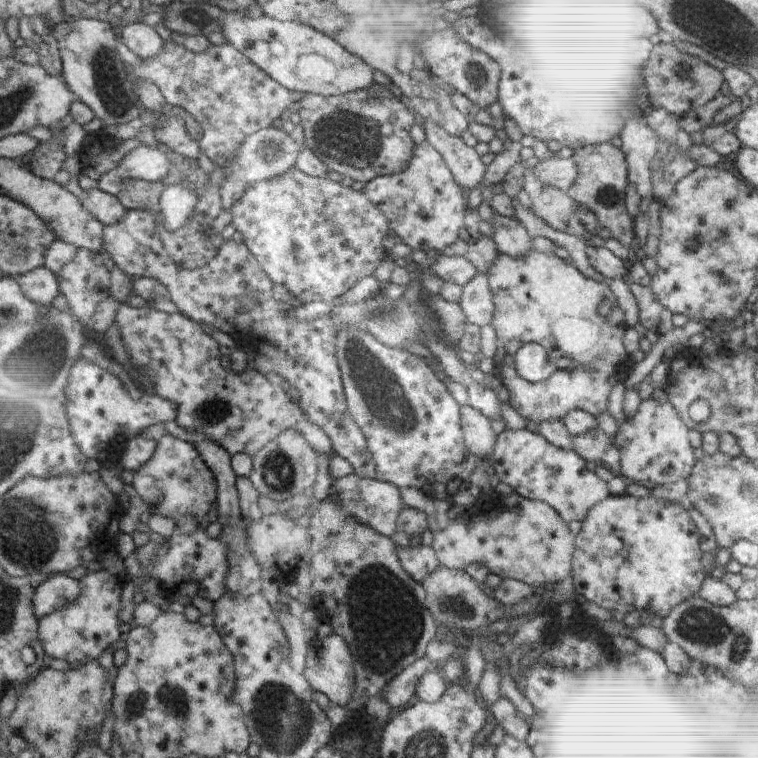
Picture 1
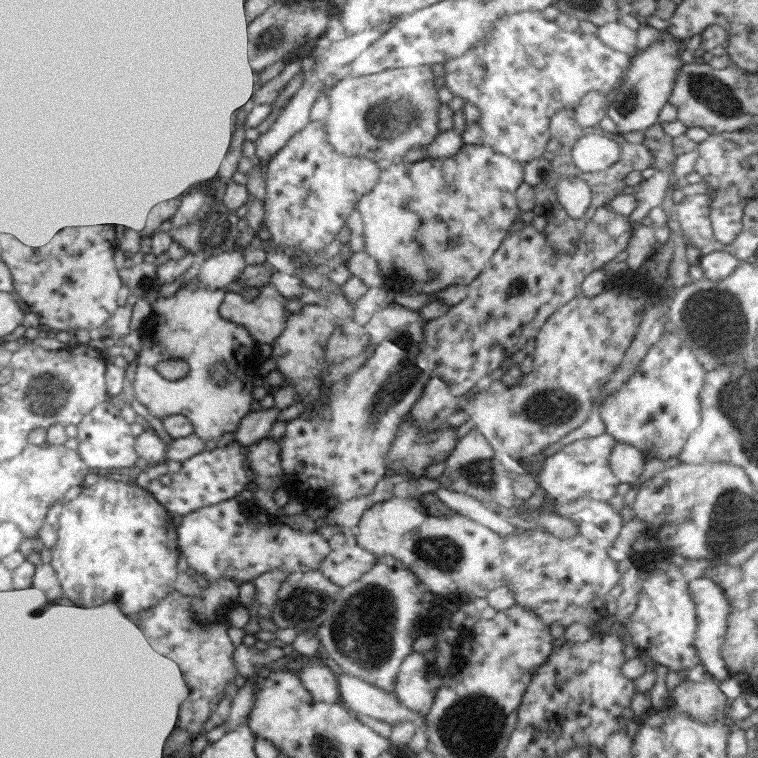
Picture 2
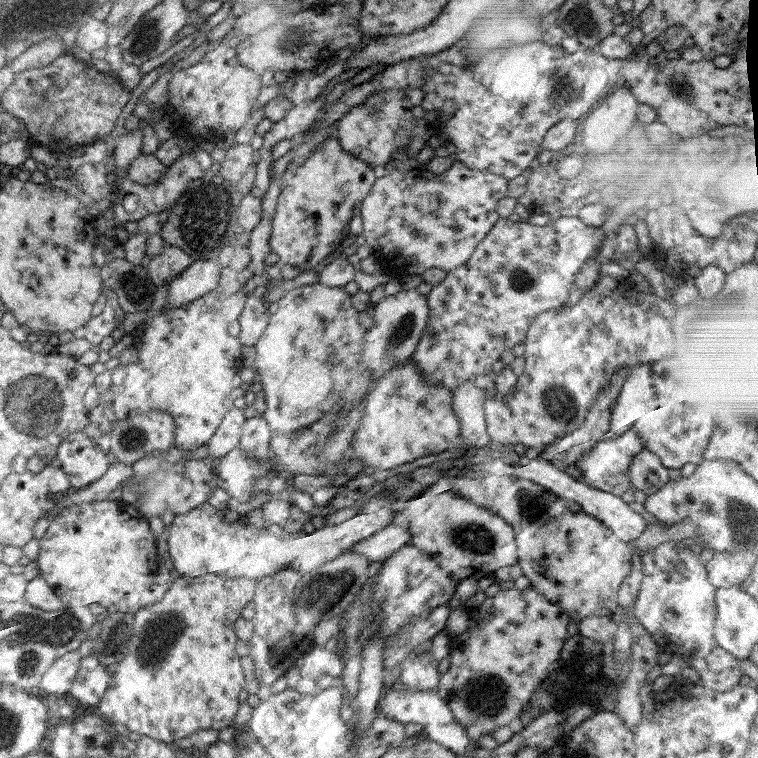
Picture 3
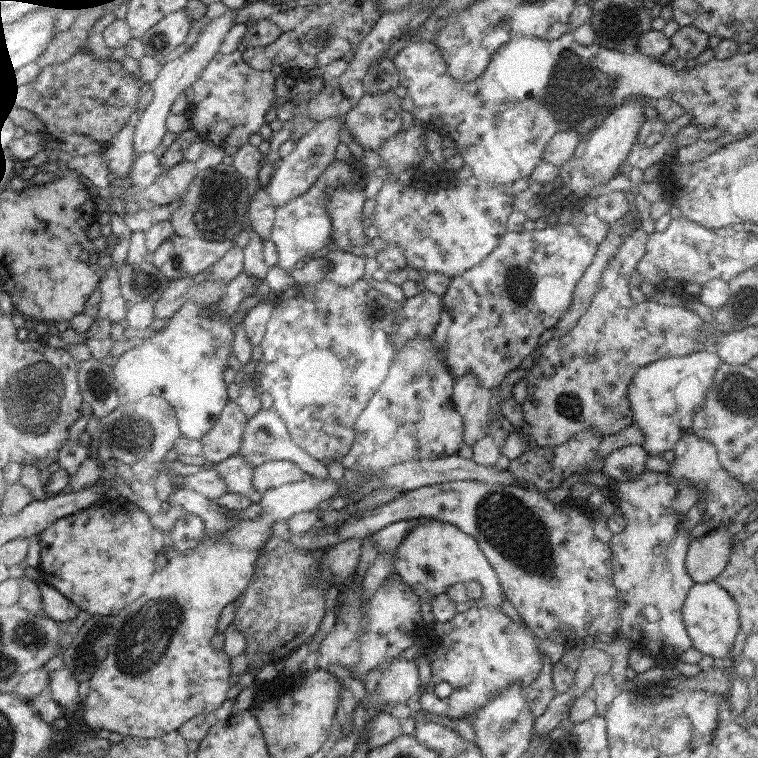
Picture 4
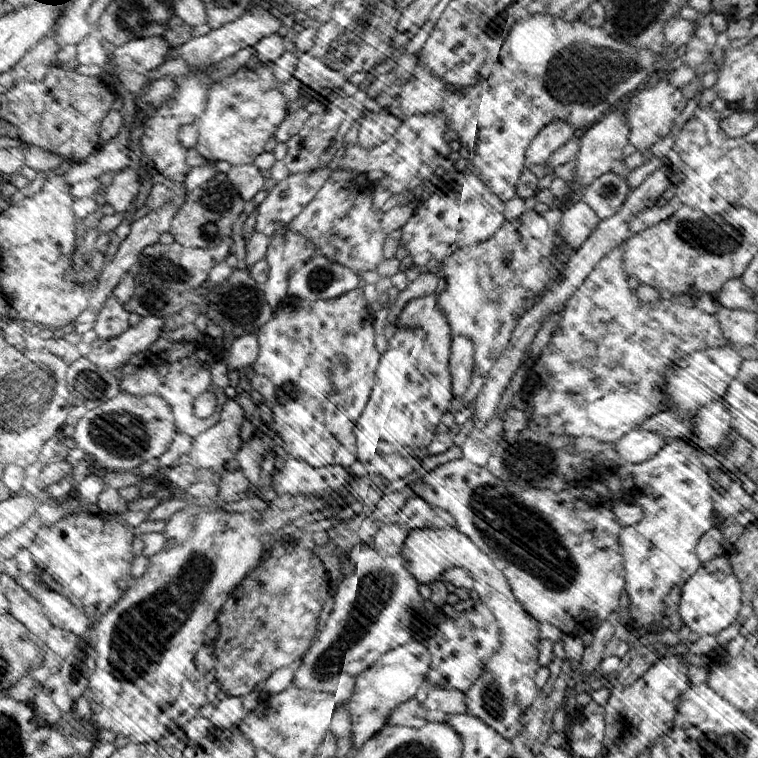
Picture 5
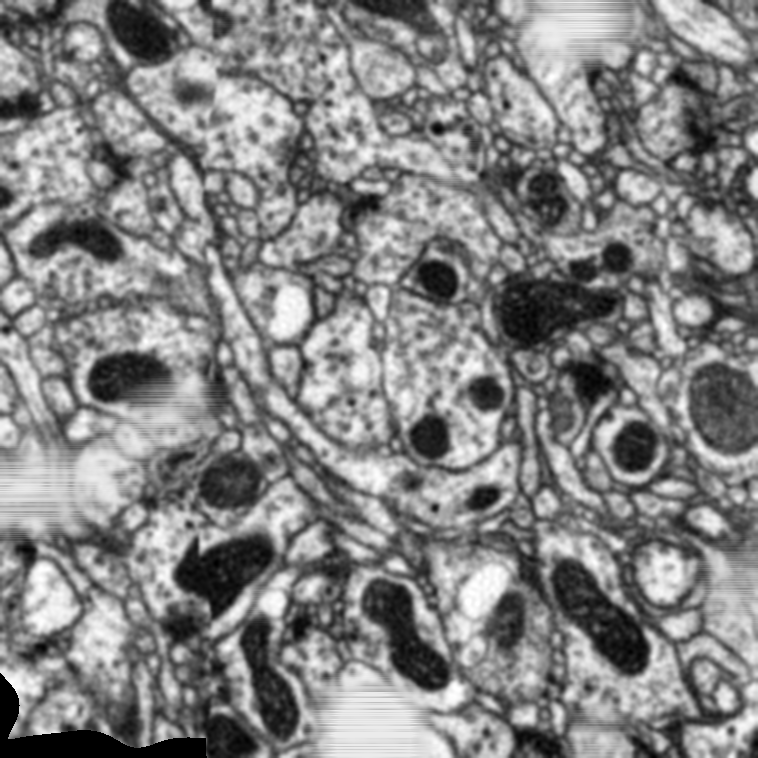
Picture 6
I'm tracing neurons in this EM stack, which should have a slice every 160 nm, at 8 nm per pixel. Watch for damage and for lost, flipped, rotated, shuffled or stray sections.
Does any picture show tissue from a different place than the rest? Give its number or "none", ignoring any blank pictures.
none

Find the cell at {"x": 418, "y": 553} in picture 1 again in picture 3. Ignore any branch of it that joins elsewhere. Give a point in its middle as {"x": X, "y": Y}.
{"x": 379, "y": 547}

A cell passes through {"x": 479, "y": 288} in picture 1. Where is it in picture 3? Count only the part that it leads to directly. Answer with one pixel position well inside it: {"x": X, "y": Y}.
{"x": 254, "y": 320}

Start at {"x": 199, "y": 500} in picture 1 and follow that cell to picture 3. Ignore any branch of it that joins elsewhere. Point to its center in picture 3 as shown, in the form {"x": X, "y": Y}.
{"x": 607, "y": 468}

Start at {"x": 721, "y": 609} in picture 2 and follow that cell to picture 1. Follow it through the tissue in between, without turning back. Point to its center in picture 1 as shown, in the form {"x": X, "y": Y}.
{"x": 55, "y": 592}

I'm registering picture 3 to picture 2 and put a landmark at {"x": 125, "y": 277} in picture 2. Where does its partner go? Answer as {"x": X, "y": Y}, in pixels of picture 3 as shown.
{"x": 110, "y": 275}

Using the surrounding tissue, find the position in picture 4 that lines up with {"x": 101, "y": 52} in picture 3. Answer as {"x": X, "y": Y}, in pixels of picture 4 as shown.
{"x": 123, "y": 47}

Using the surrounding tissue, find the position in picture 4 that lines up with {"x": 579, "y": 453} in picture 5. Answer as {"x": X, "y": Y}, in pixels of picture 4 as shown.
{"x": 575, "y": 462}

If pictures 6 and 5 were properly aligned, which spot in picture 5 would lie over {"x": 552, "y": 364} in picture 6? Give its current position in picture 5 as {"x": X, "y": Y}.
{"x": 208, "y": 359}

